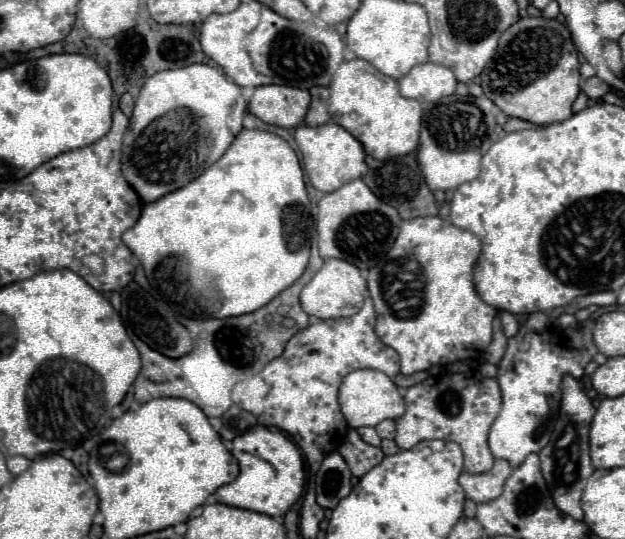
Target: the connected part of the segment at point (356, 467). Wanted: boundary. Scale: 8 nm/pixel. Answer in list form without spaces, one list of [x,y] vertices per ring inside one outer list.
[[[356,430],[348,432],[348,440],[344,446],[340,446],[340,454],[350,466],[354,476],[364,476],[368,470],[372,470],[376,464],[382,462],[384,454],[380,448],[366,444]]]

